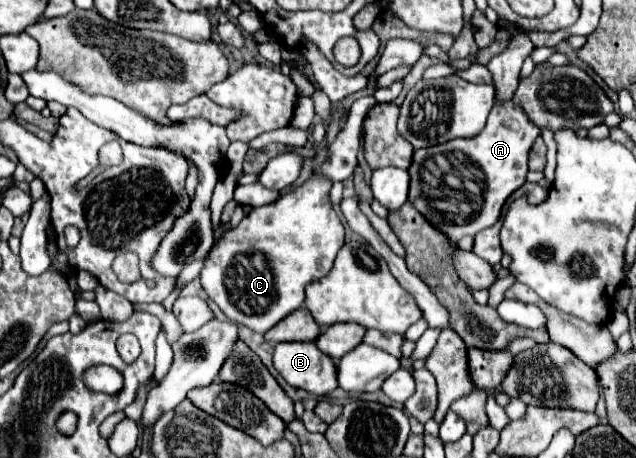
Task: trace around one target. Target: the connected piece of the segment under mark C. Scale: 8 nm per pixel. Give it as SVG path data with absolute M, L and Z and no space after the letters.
M314 174L300 188L296 188L286 196L280 196L276 202L260 208L252 208L238 226L222 234L222 238L216 242L216 246L210 250L204 262L200 280L208 298L212 298L228 318L248 326L252 332L264 334L284 316L288 316L290 312L302 306L306 284L328 274L336 258L336 252L344 244L344 226L328 200L330 186L332 182Z

